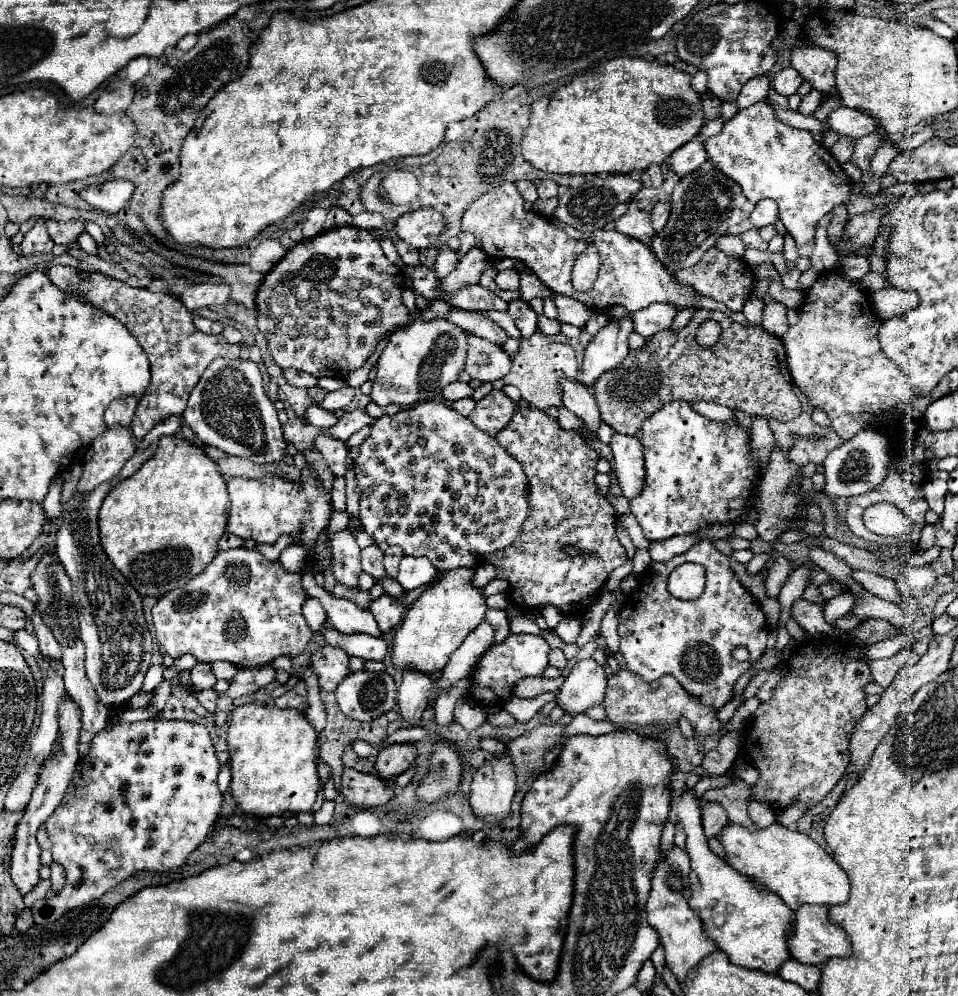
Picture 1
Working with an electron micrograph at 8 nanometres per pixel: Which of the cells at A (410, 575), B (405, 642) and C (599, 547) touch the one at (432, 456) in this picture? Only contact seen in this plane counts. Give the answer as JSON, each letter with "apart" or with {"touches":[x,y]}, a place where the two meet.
{"A":{"touches":[426,558]},"B":{"touches":[459,568]},"C":{"touches":[529,490]}}

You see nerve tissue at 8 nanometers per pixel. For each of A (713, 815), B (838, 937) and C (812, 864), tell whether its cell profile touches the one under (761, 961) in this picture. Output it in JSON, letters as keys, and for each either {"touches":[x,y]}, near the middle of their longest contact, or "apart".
{"A":{"touches":[701,821]},"B":{"touches":[787,932]},"C":{"touches":[759,883]}}

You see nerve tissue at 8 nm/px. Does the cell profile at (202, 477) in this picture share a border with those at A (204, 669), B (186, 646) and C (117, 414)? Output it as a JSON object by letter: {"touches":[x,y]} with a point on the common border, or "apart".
{"A":"apart","B":{"touches":[189,579]},"C":"apart"}

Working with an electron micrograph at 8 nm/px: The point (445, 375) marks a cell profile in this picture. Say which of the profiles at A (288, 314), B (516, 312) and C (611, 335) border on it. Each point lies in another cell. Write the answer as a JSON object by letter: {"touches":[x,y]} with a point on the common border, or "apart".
{"A":{"touches":[405,324]},"B":"apart","C":"apart"}

